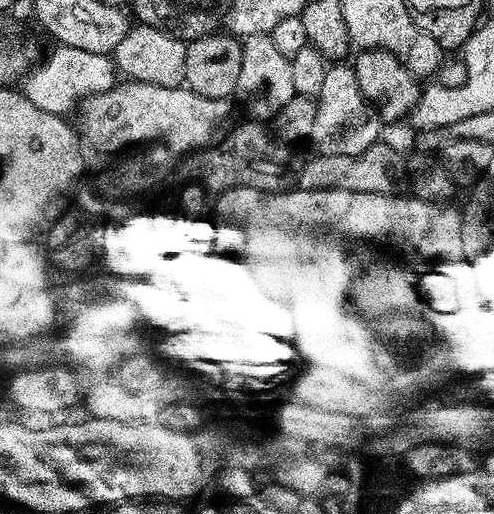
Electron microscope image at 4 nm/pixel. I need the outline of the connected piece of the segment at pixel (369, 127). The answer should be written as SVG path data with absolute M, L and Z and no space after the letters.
M335 63L328 68L325 83L321 83L321 91L315 101L315 110L317 119L313 119L313 131L309 141L319 148L316 150L324 157L341 155L356 157L361 155L361 151L365 151L380 140L381 117L372 103L363 97L353 68L348 64Z

